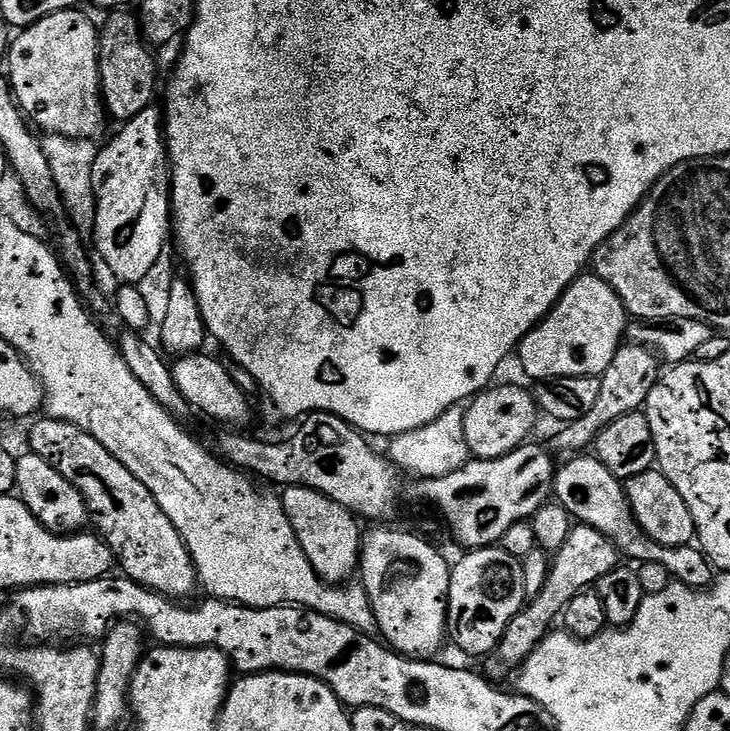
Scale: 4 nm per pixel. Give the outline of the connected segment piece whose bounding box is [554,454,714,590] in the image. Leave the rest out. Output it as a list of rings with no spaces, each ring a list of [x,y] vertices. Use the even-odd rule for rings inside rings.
[[[576,454],[568,458],[565,464],[561,463],[557,467],[554,500],[572,515],[573,521],[579,522],[595,535],[597,532],[598,535],[605,536],[622,555],[636,560],[632,562],[640,564],[658,562],[658,566],[666,566],[675,583],[684,584],[687,588],[707,590],[712,587],[714,569],[707,556],[699,547],[692,544],[664,548],[658,542],[651,540],[628,507],[625,485],[617,476],[610,474],[610,470],[606,470],[606,466],[602,466],[602,462],[596,459],[595,455]]]

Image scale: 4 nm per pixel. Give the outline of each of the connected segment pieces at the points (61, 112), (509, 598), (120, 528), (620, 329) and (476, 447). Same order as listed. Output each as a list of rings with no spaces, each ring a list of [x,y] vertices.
[[[67,8],[23,29],[17,35],[20,37],[11,41],[6,53],[6,75],[12,85],[12,95],[15,96],[16,103],[37,129],[45,128],[45,133],[65,136],[67,139],[96,140],[104,128],[104,120],[106,121],[100,85],[100,33],[97,21],[95,24],[86,13],[80,11]]]
[[[499,546],[468,550],[463,555],[451,565],[448,636],[466,655],[483,658],[498,647],[506,626],[525,606],[522,560]]]
[[[37,419],[37,424],[28,432],[31,455],[54,465],[62,478],[82,494],[91,527],[110,546],[118,568],[124,571],[121,573],[170,600],[187,601],[187,596],[198,588],[196,567],[174,522],[162,514],[162,506],[158,506],[154,494],[150,494],[150,490],[98,442],[98,438],[65,420],[43,419]]]
[[[581,274],[564,291],[562,298],[548,312],[547,316],[524,335],[524,341],[521,342],[518,349],[520,364],[532,382],[553,380],[563,376],[601,377],[610,366],[610,362],[614,362],[614,354],[620,349],[620,345],[625,339],[629,323],[629,314],[624,309],[624,303],[618,298],[616,291],[595,274]]]
[[[504,384],[501,388],[489,386],[479,396],[472,397],[464,408],[464,433],[469,453],[477,460],[497,460],[521,447],[529,439],[536,424],[538,409],[536,397],[531,391],[516,384]]]

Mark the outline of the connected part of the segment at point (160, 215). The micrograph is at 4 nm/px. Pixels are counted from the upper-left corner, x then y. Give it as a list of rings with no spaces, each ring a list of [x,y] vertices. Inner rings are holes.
[[[153,106],[142,110],[108,145],[101,147],[93,166],[93,186],[97,198],[97,224],[94,235],[96,252],[117,276],[120,284],[139,285],[154,262],[169,247],[172,227],[172,166],[164,130],[165,117]]]

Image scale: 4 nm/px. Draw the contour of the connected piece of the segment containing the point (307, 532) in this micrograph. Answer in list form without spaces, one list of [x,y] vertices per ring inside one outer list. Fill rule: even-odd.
[[[285,487],[282,492],[284,512],[290,526],[314,570],[325,584],[343,585],[357,575],[362,551],[361,521],[351,508],[344,508],[326,494],[313,488]]]

